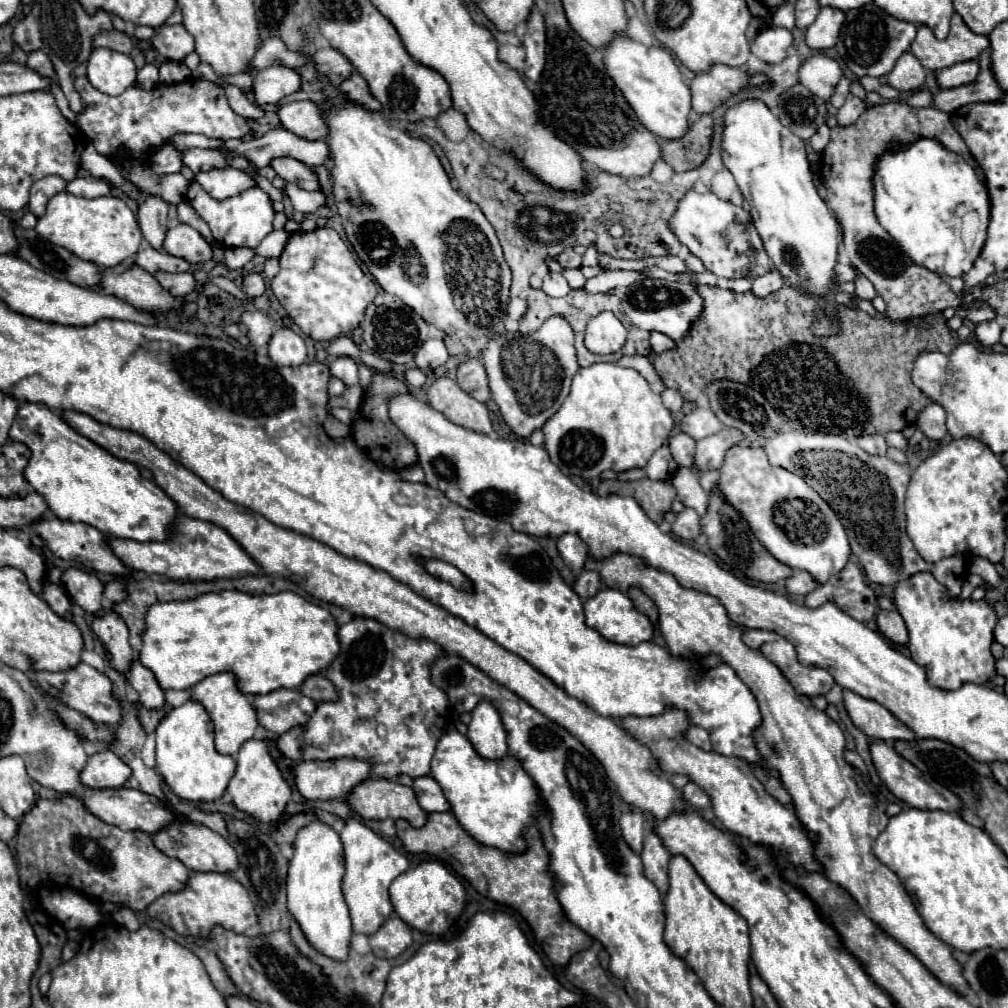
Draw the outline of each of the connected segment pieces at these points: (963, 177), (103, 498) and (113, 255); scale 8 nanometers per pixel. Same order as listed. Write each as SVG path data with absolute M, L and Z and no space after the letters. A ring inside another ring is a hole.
M918 138L886 150L874 164L874 214L880 226L920 266L946 274L966 274L978 258L990 220L990 202L974 168L934 138Z
M30 402L20 406L16 420L10 428L10 438L24 442L32 450L32 458L24 472L26 480L38 494L44 496L50 510L58 518L70 522L84 522L108 536L128 538L136 542L164 542L172 534L174 518L178 516L176 502L158 484L152 484L146 478L142 480L138 468L132 462L118 460L116 456L112 456L92 440L80 436L56 412L50 412L48 406L30 404Z
M58 192L48 200L46 212L38 218L36 232L46 236L52 244L58 244L72 252L74 256L94 262L100 268L112 268L138 252L142 242L142 232L136 222L136 214L126 206L124 200L116 196L102 198L80 198L70 192Z

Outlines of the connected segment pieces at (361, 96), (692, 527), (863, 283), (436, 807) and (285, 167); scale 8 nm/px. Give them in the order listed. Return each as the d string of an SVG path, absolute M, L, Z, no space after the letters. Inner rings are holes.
M354 72L354 76L350 76L350 80L344 80L340 84L340 90L350 100L354 100L354 102L358 102L358 104L362 104L362 106L366 106L370 110L378 110L378 112L382 110L382 104L372 96L372 92L368 88L368 82L360 74L356 74L356 72Z
M684 508L674 520L672 532L682 540L694 540L700 534L700 516L692 508Z
M858 274L858 276L856 276L854 284L856 284L856 296L858 296L858 298L872 300L872 298L876 296L876 290L874 290L874 286L872 286L872 284L870 284L870 280L866 280L862 274Z
M420 776L414 780L414 792L418 798L418 804L428 812L448 812L450 810L450 802L446 800L442 788L438 786L438 782L432 776Z
M278 158L270 166L276 170L276 174L280 178L296 184L302 190L320 190L320 182L318 182L316 172L310 166L294 160L294 158Z

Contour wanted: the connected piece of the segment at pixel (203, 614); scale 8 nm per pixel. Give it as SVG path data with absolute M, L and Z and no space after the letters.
M210 592L192 600L158 602L146 614L144 646L140 662L150 668L164 690L186 690L218 672L234 672L244 694L268 694L278 688L300 688L302 682L312 674L322 674L330 668L332 660L340 652L338 624L332 614L316 606L294 592L278 594L246 594L246 592Z

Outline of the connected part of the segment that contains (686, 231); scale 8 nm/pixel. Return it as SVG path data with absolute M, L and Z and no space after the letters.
M688 190L684 198L678 202L676 212L668 220L670 230L676 238L688 246L688 250L698 256L704 266L722 278L754 278L772 268L772 260L768 258L762 238L756 232L750 212L732 202L720 200L712 192L696 192Z

